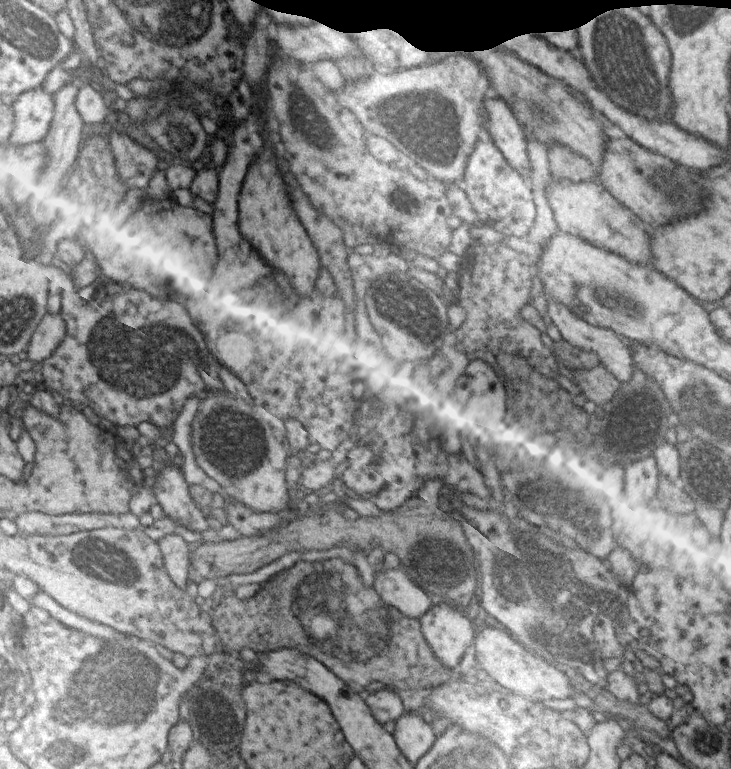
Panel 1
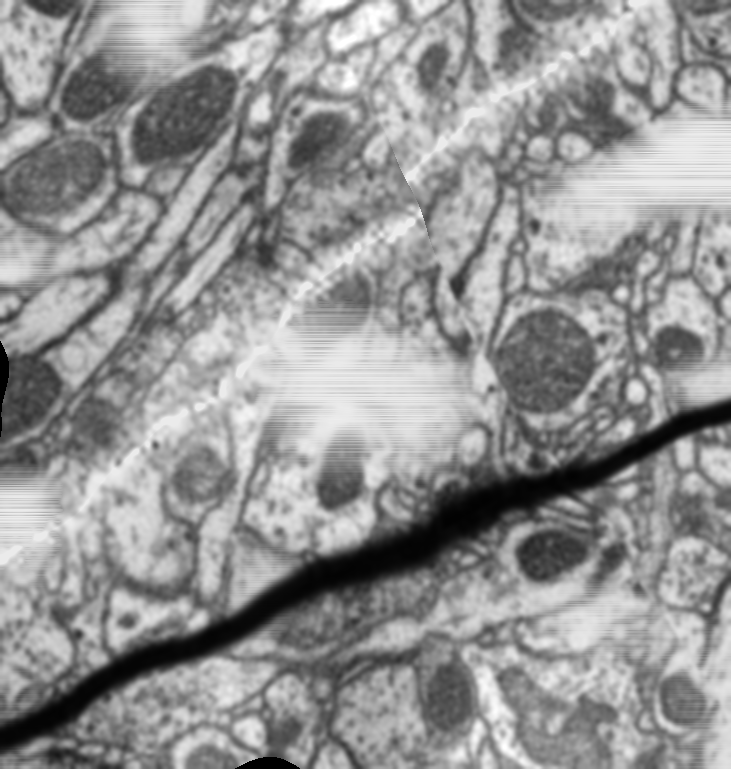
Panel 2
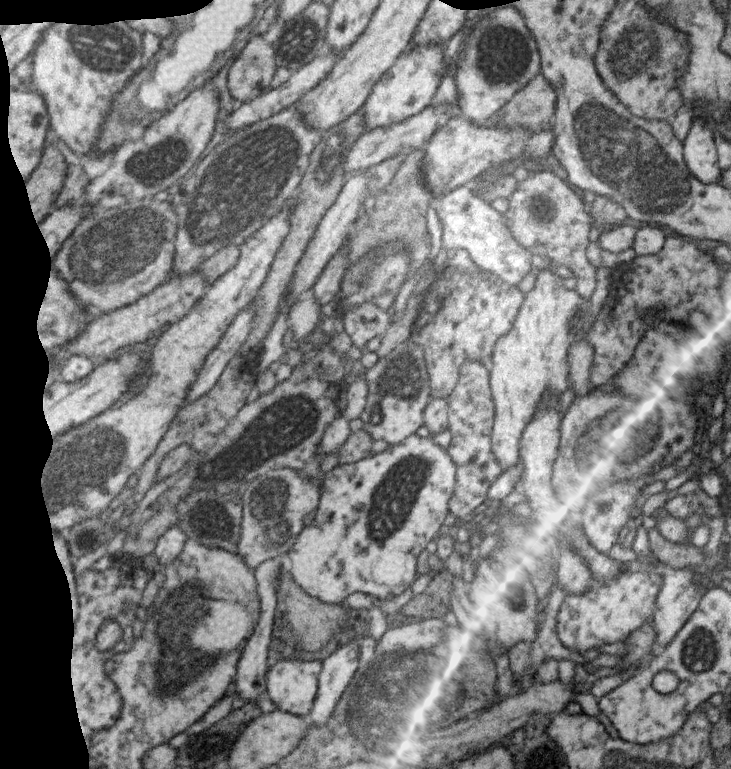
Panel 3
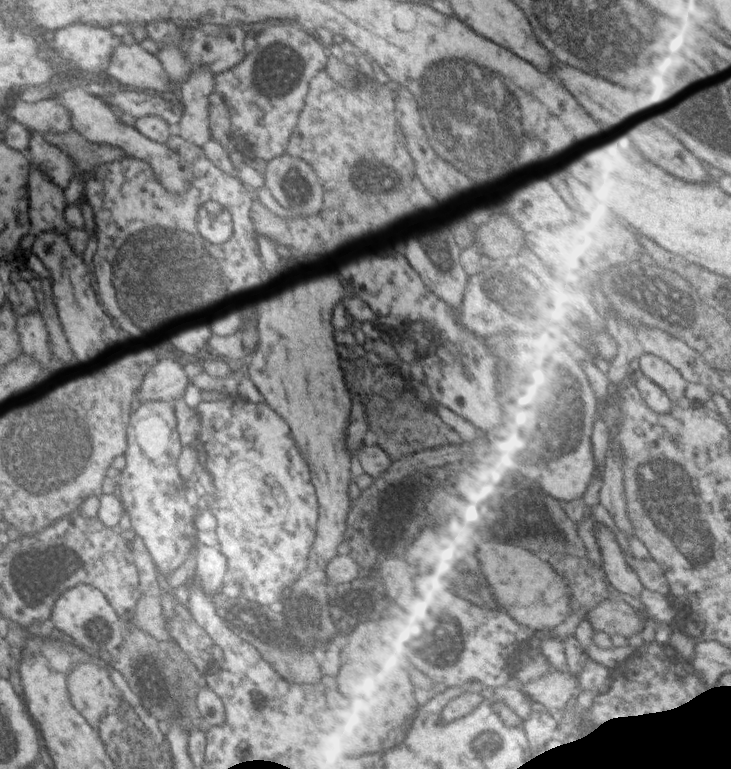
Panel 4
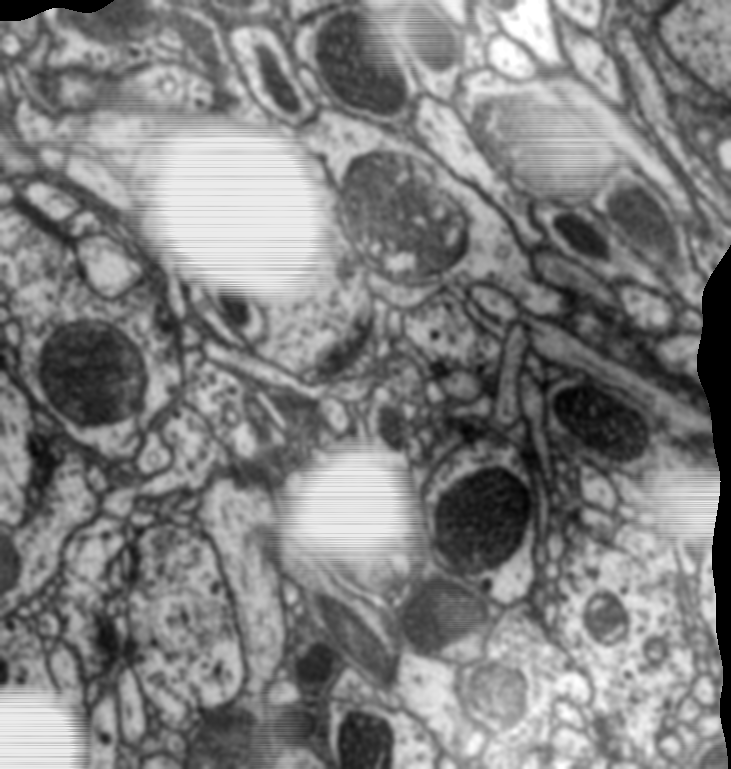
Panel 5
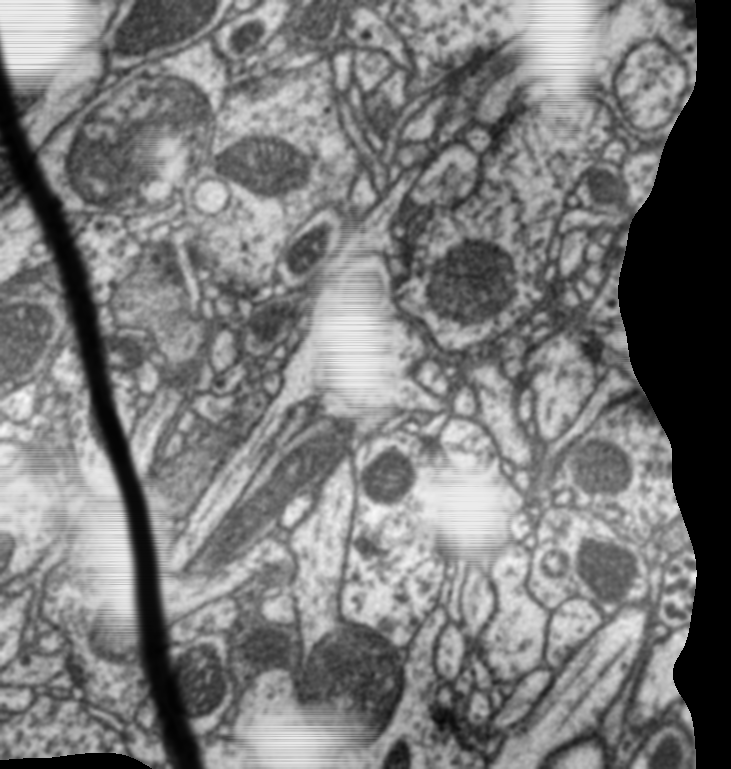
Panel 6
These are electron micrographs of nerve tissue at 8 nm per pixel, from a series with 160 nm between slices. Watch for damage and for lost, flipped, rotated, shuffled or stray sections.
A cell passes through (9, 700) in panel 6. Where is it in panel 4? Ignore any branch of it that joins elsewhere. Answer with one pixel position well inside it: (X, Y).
(712, 660)

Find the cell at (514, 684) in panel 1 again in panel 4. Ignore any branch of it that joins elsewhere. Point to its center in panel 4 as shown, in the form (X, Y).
(528, 588)

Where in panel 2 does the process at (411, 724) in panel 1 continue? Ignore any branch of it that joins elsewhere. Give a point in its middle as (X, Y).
(250, 729)

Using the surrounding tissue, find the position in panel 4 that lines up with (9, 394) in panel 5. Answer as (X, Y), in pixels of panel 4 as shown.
(88, 308)

